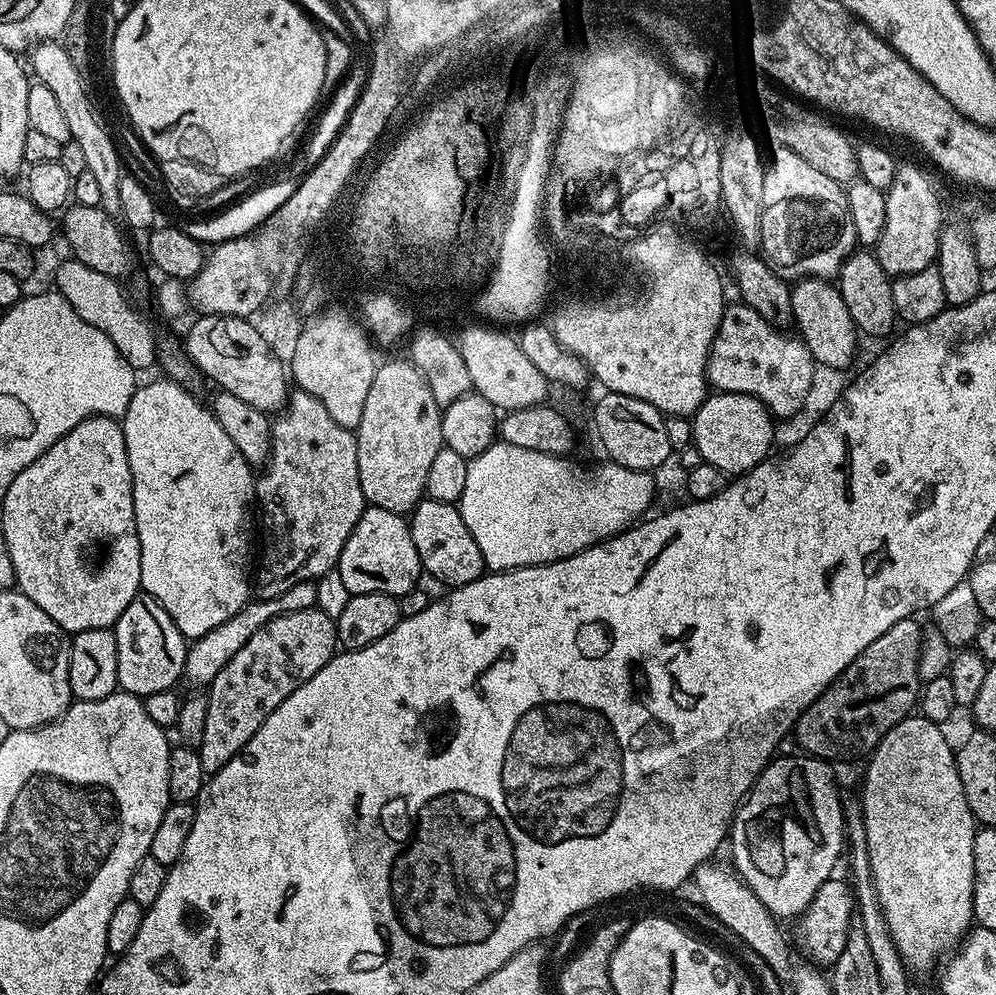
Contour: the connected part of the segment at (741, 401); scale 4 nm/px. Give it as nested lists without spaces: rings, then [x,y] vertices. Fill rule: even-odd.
[[[717,392],[704,397],[702,406],[690,417],[692,422],[691,447],[702,454],[705,464],[718,466],[730,478],[749,472],[773,451],[772,439],[776,436],[774,417],[767,406],[756,396]]]

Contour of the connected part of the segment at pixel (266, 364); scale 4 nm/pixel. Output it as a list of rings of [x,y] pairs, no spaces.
[[[201,315],[188,328],[182,347],[191,360],[193,369],[209,376],[222,392],[235,394],[242,402],[250,402],[258,410],[269,414],[279,413],[288,403],[290,376],[285,361],[276,357],[265,339],[258,334],[255,323],[242,316]]]

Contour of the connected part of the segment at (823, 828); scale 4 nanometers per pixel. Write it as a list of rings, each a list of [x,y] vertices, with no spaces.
[[[783,754],[777,755],[773,760],[768,763],[764,768],[763,774],[761,774],[756,783],[752,785],[752,788],[749,790],[748,795],[745,796],[743,804],[740,805],[736,810],[736,819],[732,822],[732,827],[730,829],[730,845],[732,844],[732,860],[731,863],[734,865],[737,874],[740,875],[740,879],[744,881],[745,884],[750,886],[750,890],[754,890],[754,894],[758,894],[758,898],[762,902],[762,906],[766,906],[766,910],[770,910],[770,914],[776,917],[777,920],[781,922],[787,922],[787,920],[795,921],[797,918],[803,916],[804,911],[808,909],[810,906],[810,902],[814,898],[814,894],[818,894],[818,890],[822,886],[822,882],[826,882],[827,880],[833,879],[834,873],[832,872],[836,868],[836,863],[839,862],[840,856],[842,860],[842,853],[846,848],[846,837],[844,834],[844,806],[842,803],[842,795],[840,796],[840,792],[836,789],[836,776],[832,773],[833,765],[829,763],[827,760],[818,760],[815,756],[810,756],[807,754],[799,754],[800,756],[783,756]]]

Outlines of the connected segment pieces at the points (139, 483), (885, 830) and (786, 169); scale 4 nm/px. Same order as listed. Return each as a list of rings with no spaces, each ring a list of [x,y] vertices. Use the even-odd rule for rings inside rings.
[[[159,379],[152,380],[149,384],[141,383],[137,387],[135,394],[130,398],[130,406],[122,417],[126,454],[132,475],[136,529],[138,530],[138,542],[142,554],[140,586],[147,595],[152,596],[159,602],[162,610],[166,610],[166,614],[170,614],[174,626],[178,626],[180,633],[189,641],[193,641],[197,640],[199,636],[210,634],[210,630],[222,626],[222,622],[226,622],[228,618],[234,618],[234,614],[238,614],[238,610],[242,610],[249,604],[250,597],[253,595],[254,584],[250,579],[250,569],[254,564],[254,552],[252,556],[252,512],[248,507],[251,504],[253,507],[257,503],[257,477],[254,475],[253,465],[248,464],[246,458],[242,458],[238,446],[234,446],[234,441],[226,434],[226,430],[222,430],[222,426],[218,426],[218,418],[212,413],[211,407],[207,403],[199,404],[187,392],[189,389],[185,385],[179,384],[177,380]]]
[[[919,714],[907,716],[900,720],[878,742],[876,749],[867,757],[868,769],[864,772],[864,821],[866,822],[866,842],[870,850],[871,870],[875,885],[878,886],[879,902],[886,914],[886,922],[890,926],[890,934],[894,938],[894,946],[898,946],[898,954],[909,969],[924,972],[936,964],[936,959],[945,952],[951,953],[960,941],[968,935],[974,924],[972,899],[974,898],[974,838],[978,831],[976,815],[966,806],[966,790],[962,790],[962,778],[958,778],[956,754],[953,745],[948,745],[944,737],[945,729],[933,720]]]
[[[783,146],[775,151],[764,170],[759,251],[768,265],[789,282],[835,277],[858,248],[848,197],[834,178],[826,178],[806,158]]]

